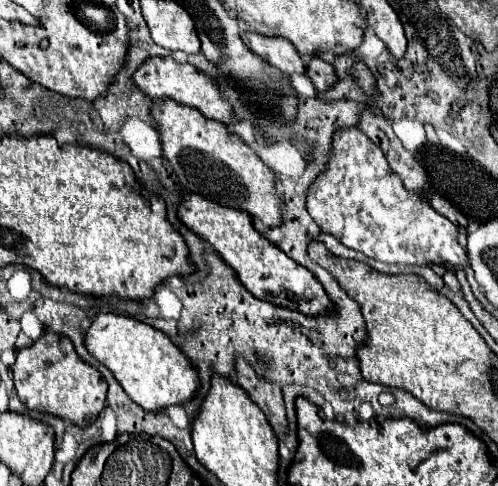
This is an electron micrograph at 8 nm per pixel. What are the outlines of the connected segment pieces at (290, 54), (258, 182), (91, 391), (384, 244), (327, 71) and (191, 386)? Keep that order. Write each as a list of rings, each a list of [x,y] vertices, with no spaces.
[[[246,32],[246,44],[256,56],[266,60],[280,72],[288,76],[304,74],[304,62],[296,48],[292,46],[292,42],[284,38],[266,38],[256,32]]]
[[[168,98],[154,102],[150,116],[154,118],[160,134],[162,156],[172,166],[178,182],[186,190],[192,188],[190,192],[202,194],[206,200],[248,212],[254,228],[260,234],[264,234],[270,226],[280,224],[282,212],[278,208],[280,200],[274,190],[274,172],[256,156],[250,146],[230,132],[224,122],[210,120],[194,108]]]
[[[44,332],[44,336],[30,348],[18,350],[12,372],[16,394],[28,410],[50,414],[68,420],[78,428],[86,428],[106,408],[108,384],[102,374],[74,354],[68,338],[56,336],[54,332]]]
[[[354,126],[334,132],[328,166],[308,190],[308,212],[322,232],[380,262],[466,266],[468,260],[456,240],[456,226],[434,212],[416,192],[406,190],[388,168],[382,150]]]
[[[312,56],[310,64],[306,66],[306,76],[312,80],[316,92],[326,92],[336,82],[334,66],[324,62],[324,60],[320,60],[318,56]]]
[[[98,314],[84,334],[86,350],[104,364],[120,382],[124,392],[144,410],[184,404],[198,388],[198,376],[180,348],[152,326],[118,314]]]

